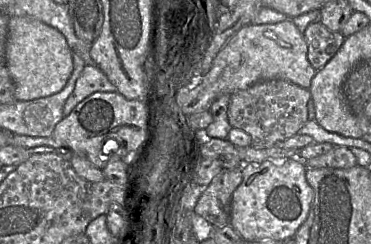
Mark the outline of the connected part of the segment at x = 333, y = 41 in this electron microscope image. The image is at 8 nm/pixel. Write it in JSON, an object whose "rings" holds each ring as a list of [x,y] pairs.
{"rings":[[[320,21],[310,23],[303,35],[308,46],[308,61],[317,71],[337,53],[345,40],[340,31],[330,31]]]}

